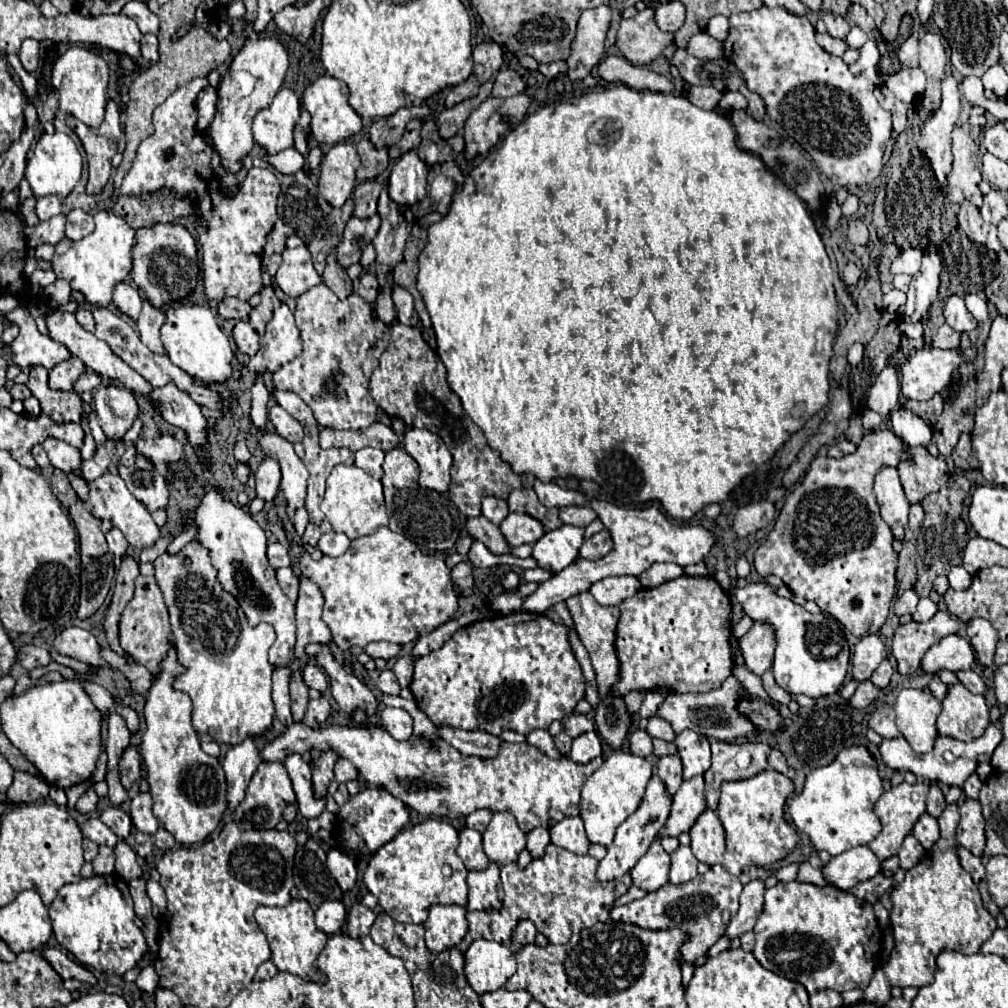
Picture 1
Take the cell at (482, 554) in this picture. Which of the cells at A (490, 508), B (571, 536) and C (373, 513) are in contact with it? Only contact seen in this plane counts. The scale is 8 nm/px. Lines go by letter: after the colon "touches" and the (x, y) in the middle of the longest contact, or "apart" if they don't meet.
A: apart
B: touches (535, 560)
C: apart

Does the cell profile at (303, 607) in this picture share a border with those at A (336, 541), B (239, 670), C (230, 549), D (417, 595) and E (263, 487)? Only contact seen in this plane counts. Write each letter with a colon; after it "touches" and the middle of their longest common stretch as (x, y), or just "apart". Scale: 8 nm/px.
A: apart
B: apart
C: touches (293, 616)
D: touches (322, 606)
E: apart

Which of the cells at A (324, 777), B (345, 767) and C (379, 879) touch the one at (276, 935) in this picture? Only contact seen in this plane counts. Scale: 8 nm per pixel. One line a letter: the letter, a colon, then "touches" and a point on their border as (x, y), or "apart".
A: apart
B: apart
C: apart

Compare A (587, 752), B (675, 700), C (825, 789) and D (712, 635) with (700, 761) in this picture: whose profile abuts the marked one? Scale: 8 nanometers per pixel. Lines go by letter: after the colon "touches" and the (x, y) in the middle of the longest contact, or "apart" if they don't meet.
A: apart
B: touches (693, 731)
C: apart
D: apart

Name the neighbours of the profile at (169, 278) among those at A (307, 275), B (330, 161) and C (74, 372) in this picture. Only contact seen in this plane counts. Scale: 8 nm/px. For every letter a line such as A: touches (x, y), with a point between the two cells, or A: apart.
A: apart
B: apart
C: apart

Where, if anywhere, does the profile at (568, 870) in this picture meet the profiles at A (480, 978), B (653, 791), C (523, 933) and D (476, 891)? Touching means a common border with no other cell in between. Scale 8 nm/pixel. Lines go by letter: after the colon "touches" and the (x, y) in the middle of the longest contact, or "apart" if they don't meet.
A: touches (498, 941)
B: touches (608, 880)
C: touches (530, 921)
D: touches (503, 893)

